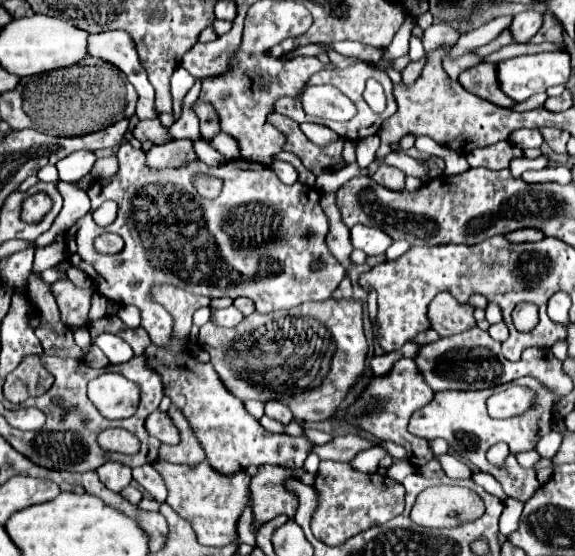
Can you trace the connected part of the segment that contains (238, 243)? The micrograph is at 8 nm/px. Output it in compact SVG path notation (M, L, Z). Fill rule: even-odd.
M122 143L116 155L120 155L118 173L112 175L102 187L92 185L88 197L92 201L92 211L104 199L114 199L118 203L118 217L108 227L96 225L92 213L78 219L78 223L70 227L70 263L82 269L94 281L98 293L112 303L136 305L142 311L142 327L156 345L168 343L172 333L172 317L166 317L166 309L148 299L148 285L176 285L194 295L208 297L248 297L256 303L256 313L270 313L314 299L328 299L344 279L344 267L330 255L324 241L328 223L318 203L320 193L314 191L314 187L302 183L284 185L268 165L248 159L228 161L220 167L206 167L206 163L194 159L194 163L178 169L152 169L146 167L146 155L140 149L134 149L130 143ZM196 173L208 173L224 179L224 193L212 201L200 197L192 187L192 175ZM104 231L118 233L126 241L118 257L98 255L98 251L94 251L94 239ZM252 237L262 237L254 251ZM314 263L322 263L322 267L312 269Z

